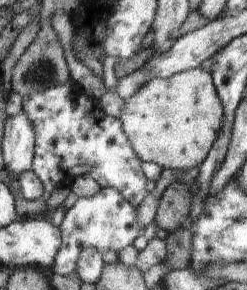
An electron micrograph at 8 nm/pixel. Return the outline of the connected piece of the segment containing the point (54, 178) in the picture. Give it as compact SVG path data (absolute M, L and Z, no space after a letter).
M71 79L23 97L21 111L31 120L35 131L31 170L42 182L43 198L47 200L56 187L70 185L78 175L88 173L101 189L114 188L137 208L147 194L144 188L147 179L140 167L141 158L134 153L121 121L106 114L98 101L83 92L76 93L75 87Z

